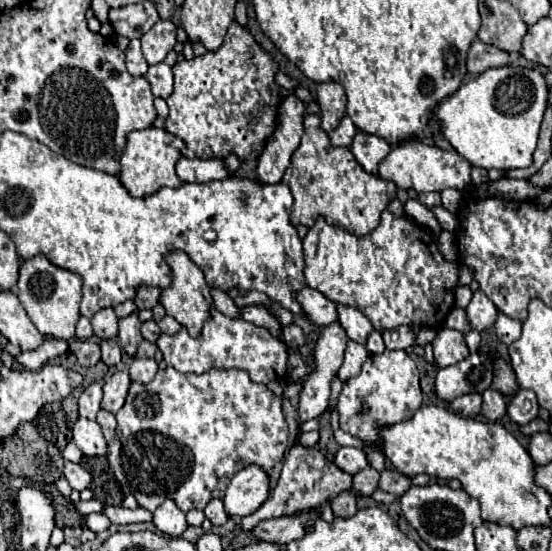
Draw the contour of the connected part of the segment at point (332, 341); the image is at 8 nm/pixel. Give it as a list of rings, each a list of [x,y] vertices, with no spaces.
[[[338,322],[324,326],[316,344],[314,344],[314,360],[316,368],[304,380],[304,388],[300,392],[298,416],[300,420],[318,418],[328,408],[330,384],[336,378],[338,368],[344,360],[344,348],[348,338]]]

